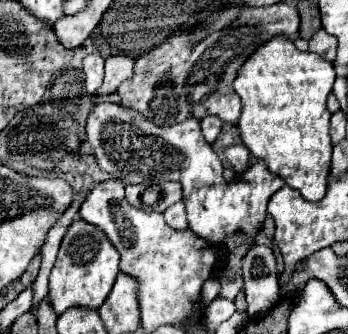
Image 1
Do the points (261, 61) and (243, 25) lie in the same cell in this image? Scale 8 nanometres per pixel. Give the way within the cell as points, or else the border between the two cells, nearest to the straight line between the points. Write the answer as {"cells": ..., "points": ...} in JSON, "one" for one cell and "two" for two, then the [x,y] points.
{"cells":"two","points":[[241,112],[241,95],[237,95],[233,87],[234,80],[237,78],[237,71],[268,40],[273,40],[276,36],[281,35],[294,39]]}

